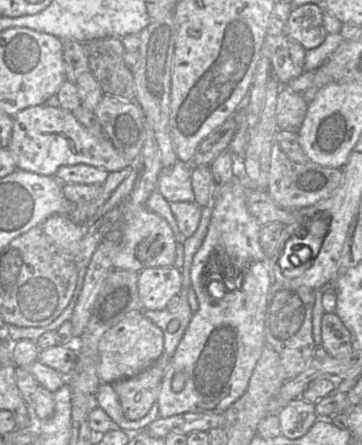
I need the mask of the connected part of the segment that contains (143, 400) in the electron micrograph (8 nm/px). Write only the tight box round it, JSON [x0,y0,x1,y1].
[111,353,172,421]

